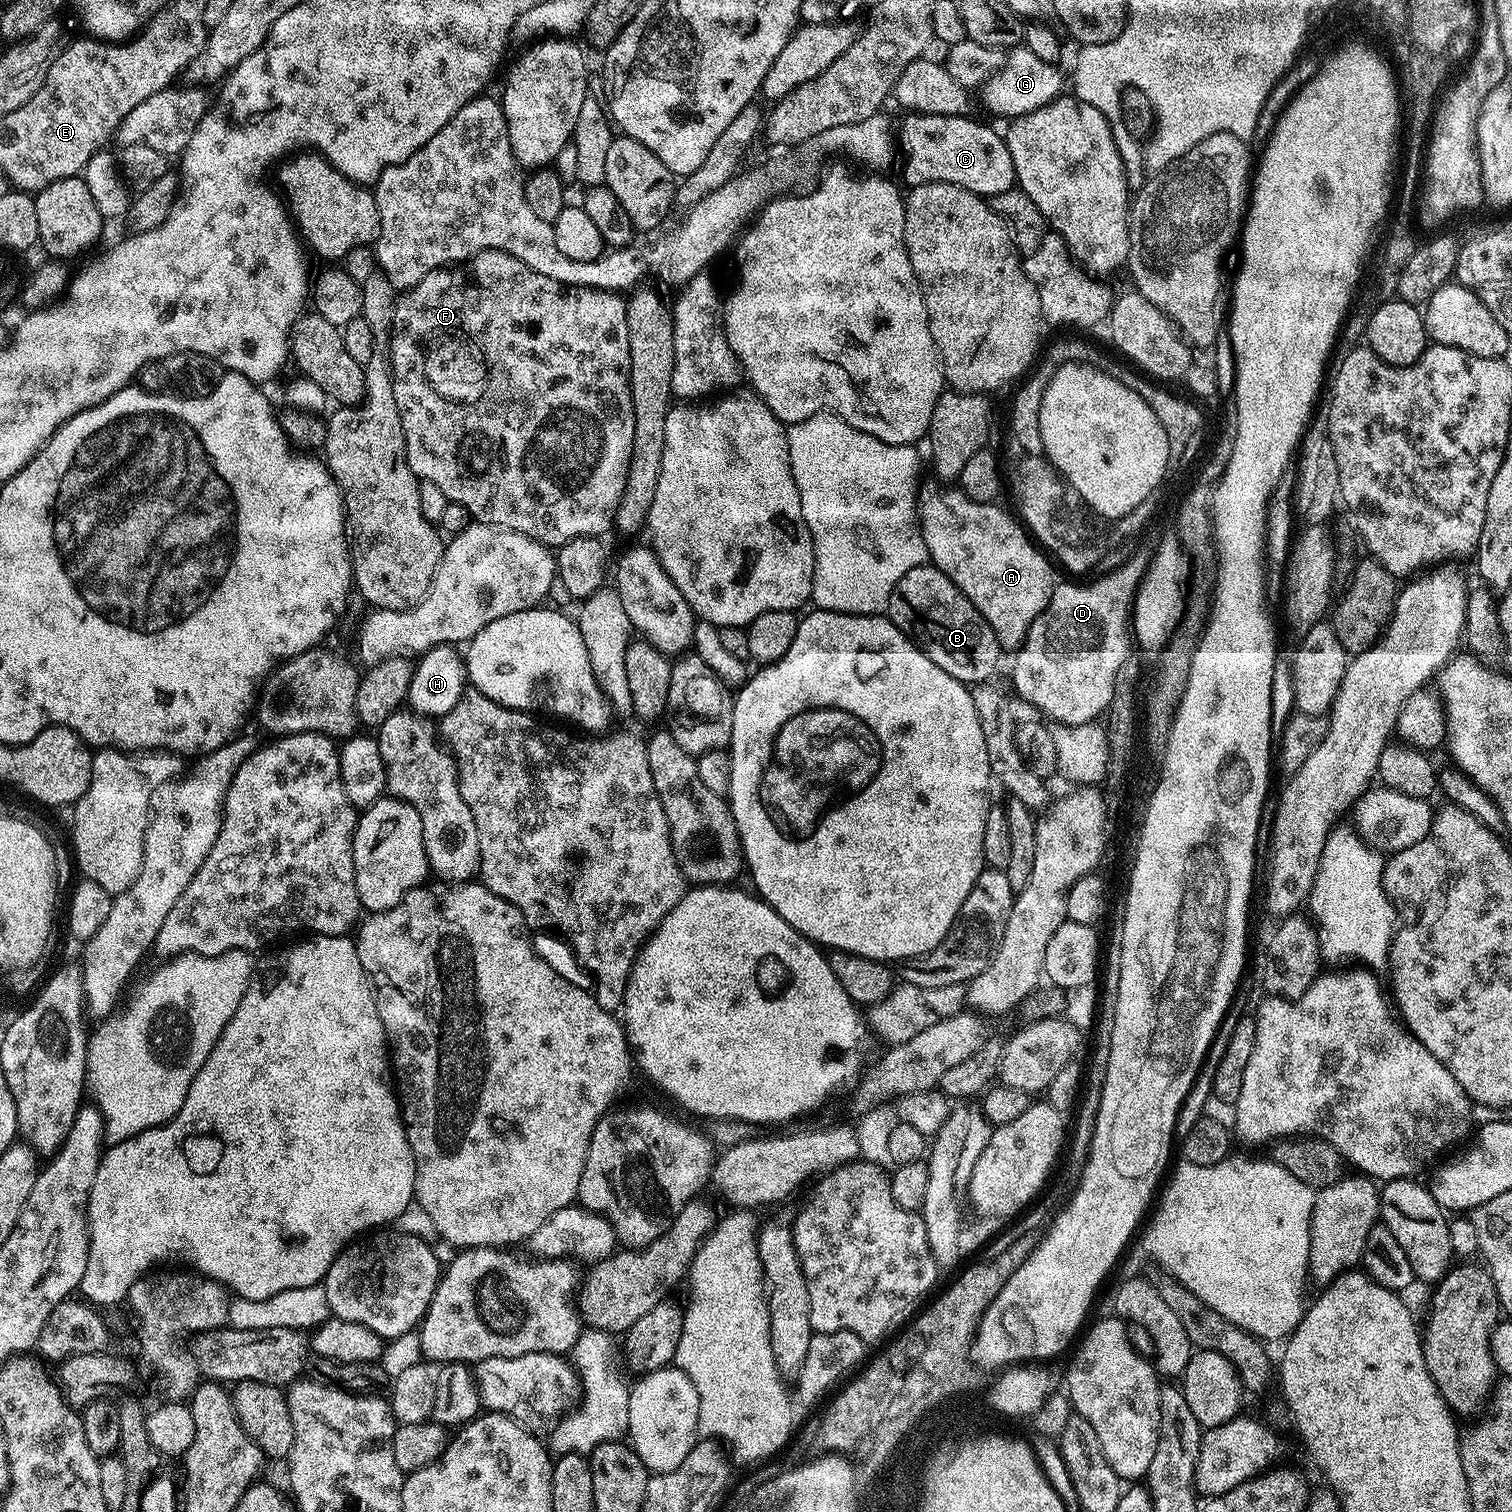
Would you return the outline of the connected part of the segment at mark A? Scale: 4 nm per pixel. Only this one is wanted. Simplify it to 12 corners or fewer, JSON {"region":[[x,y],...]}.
{"region":[[921,483],[927,559],[1001,649],[1048,608],[1053,561],[999,503]]}

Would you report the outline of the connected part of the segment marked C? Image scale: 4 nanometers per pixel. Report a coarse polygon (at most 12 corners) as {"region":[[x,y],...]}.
{"region":[[967,116],[900,124],[904,180],[991,198],[1016,184],[1008,141]]}

